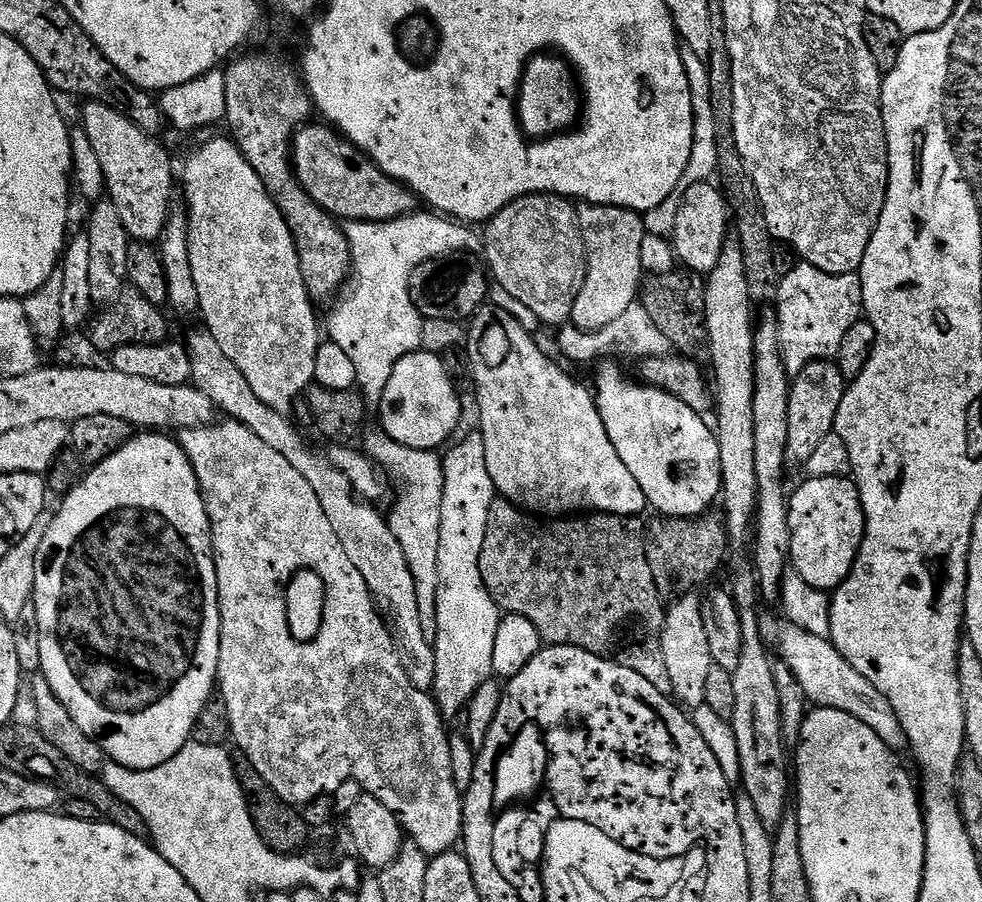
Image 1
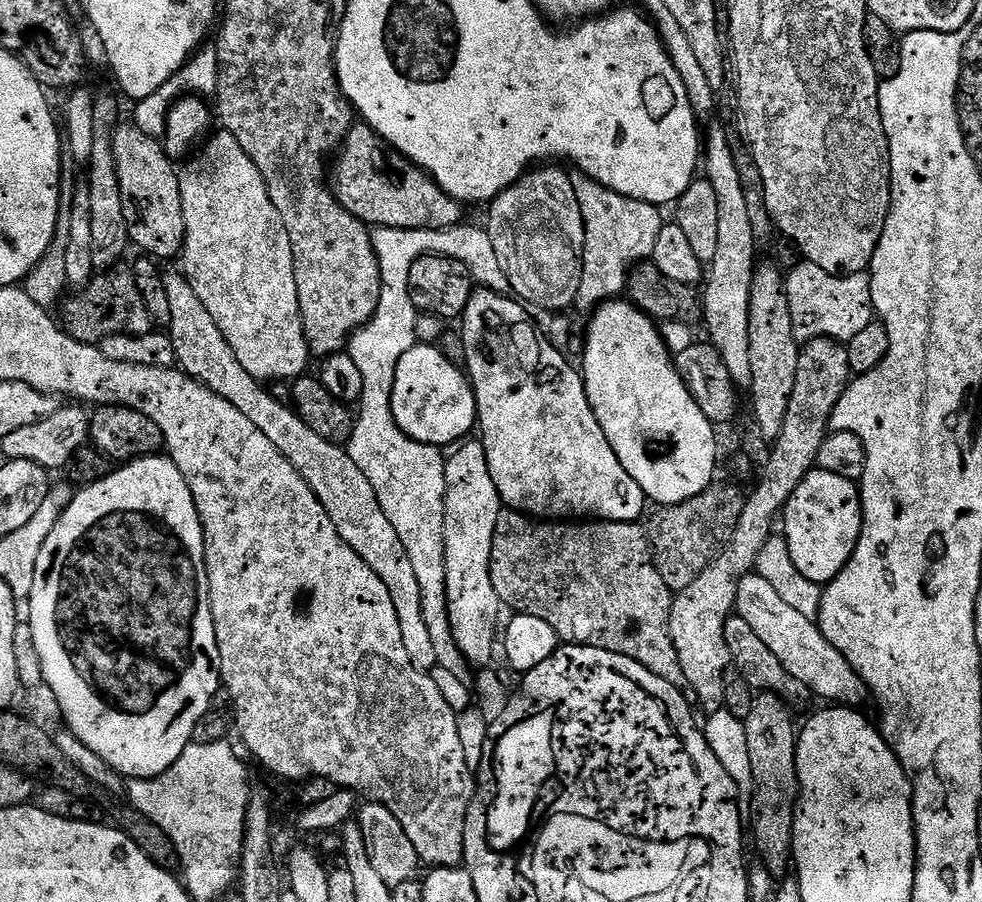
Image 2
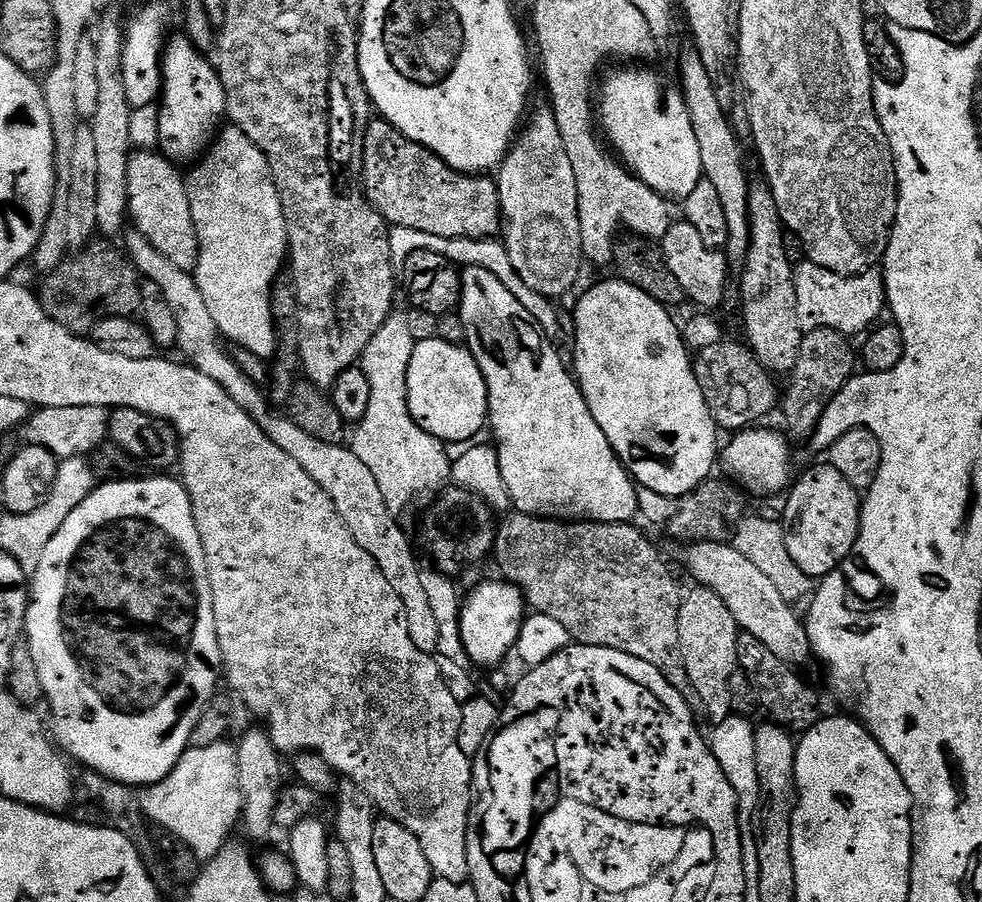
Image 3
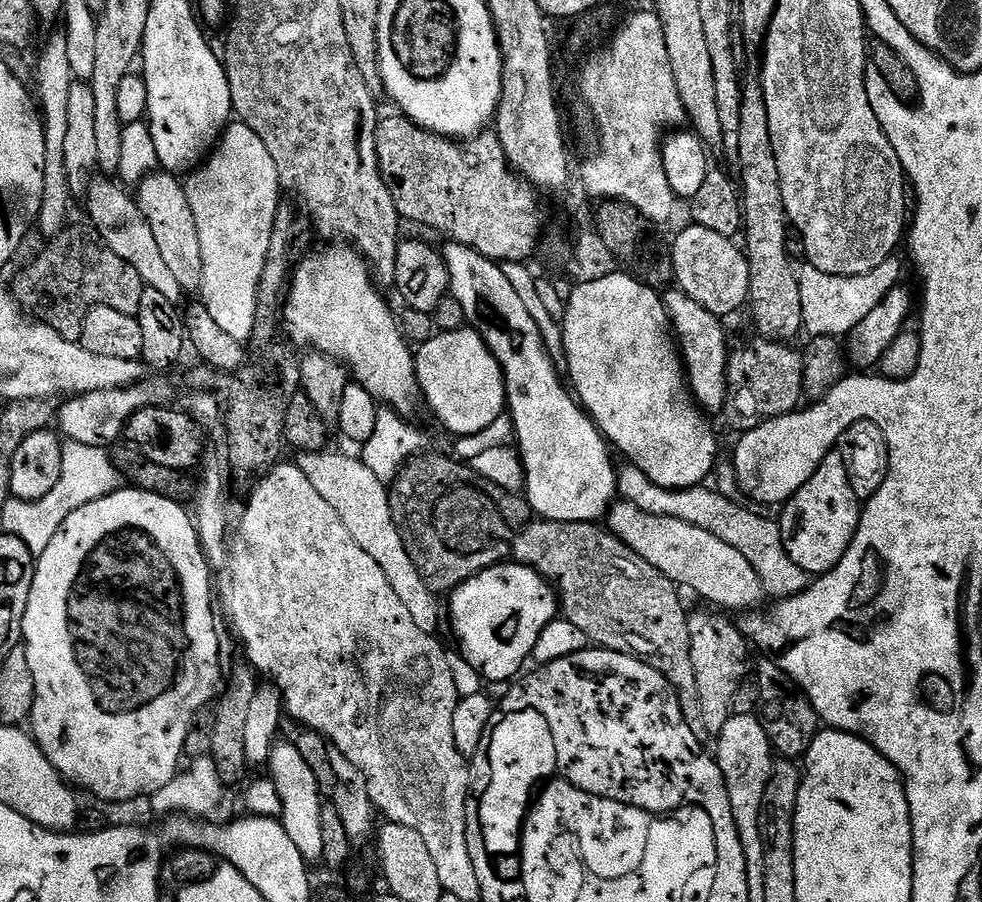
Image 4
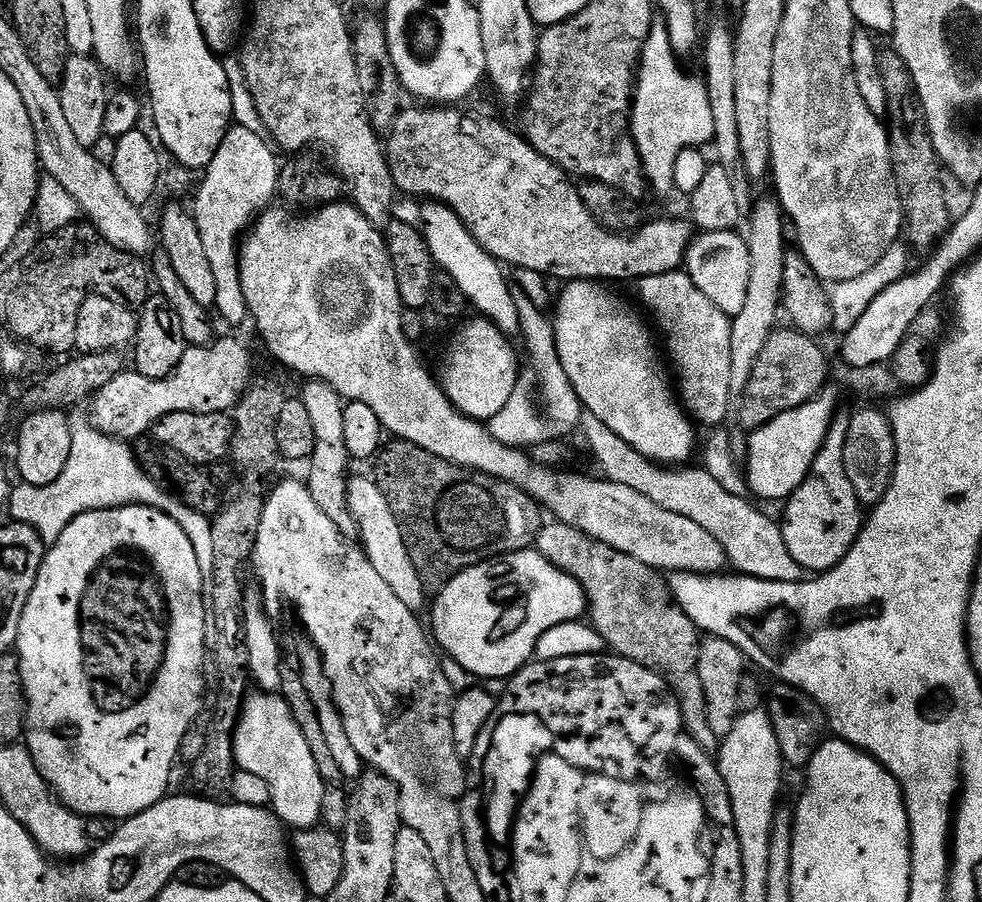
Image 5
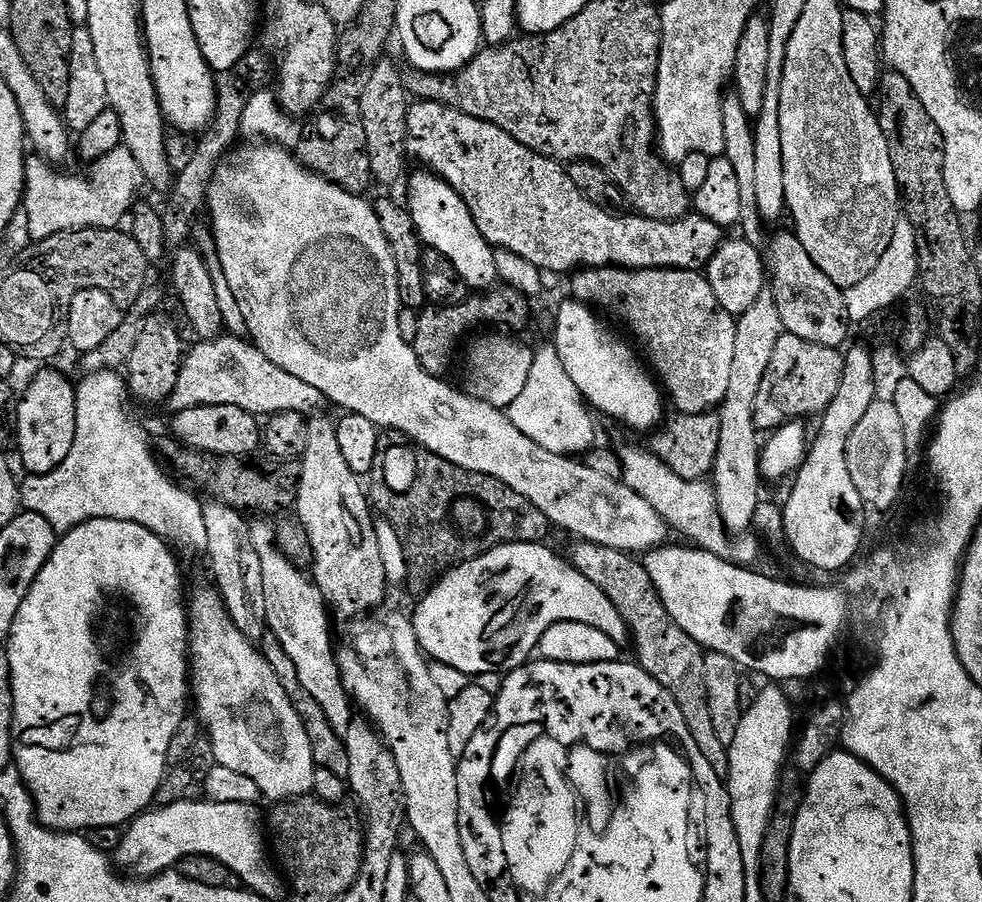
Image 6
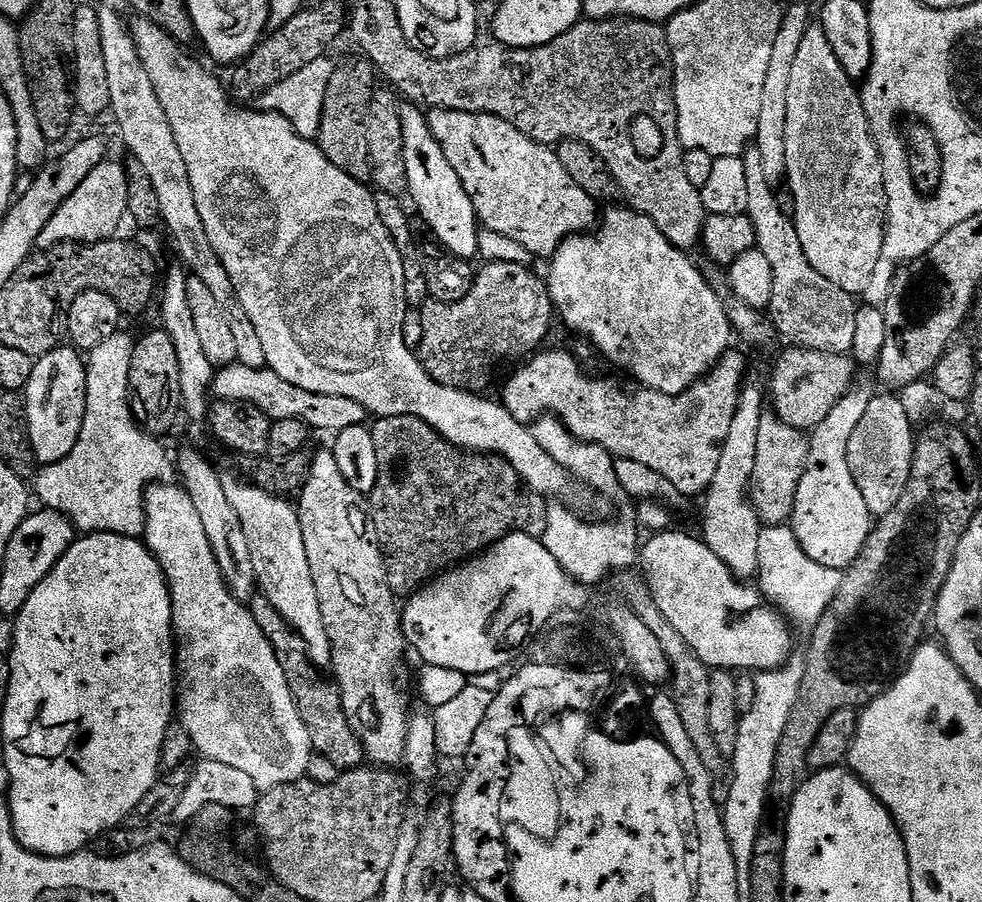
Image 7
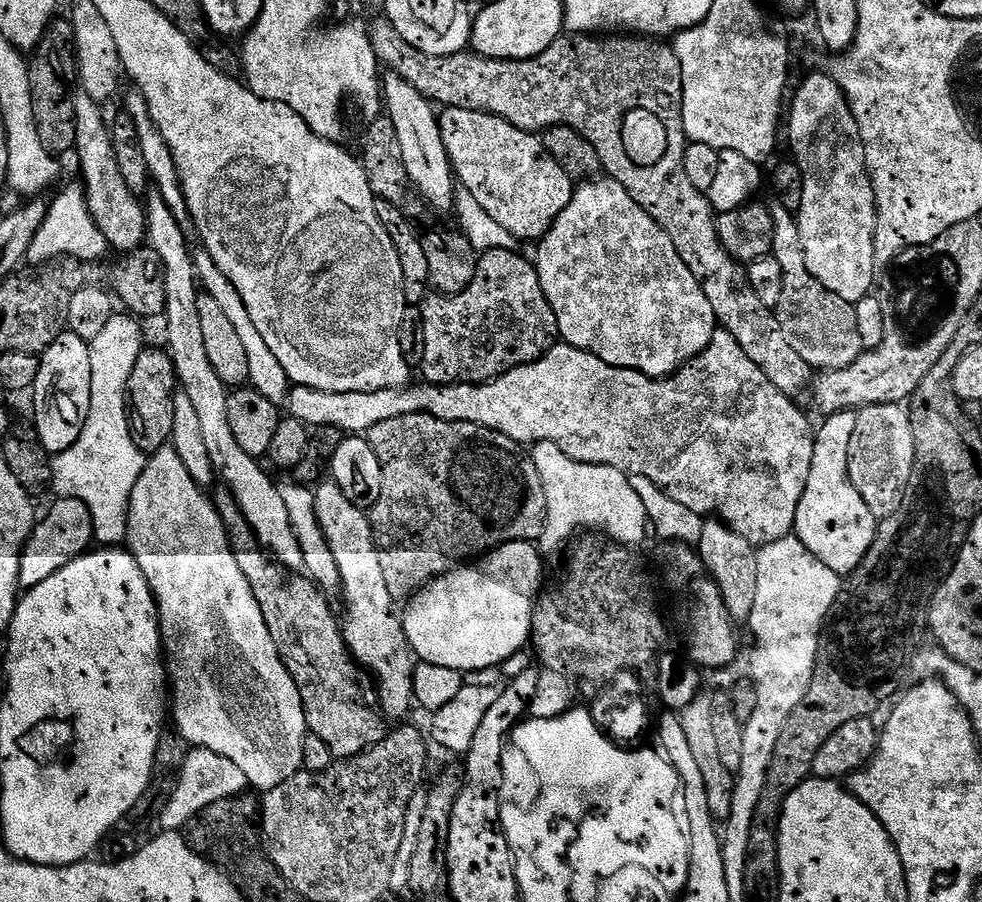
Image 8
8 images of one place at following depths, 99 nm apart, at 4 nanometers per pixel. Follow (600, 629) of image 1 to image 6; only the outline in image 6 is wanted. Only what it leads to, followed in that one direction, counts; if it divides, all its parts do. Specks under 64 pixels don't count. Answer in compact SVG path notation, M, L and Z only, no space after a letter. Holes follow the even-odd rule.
M580 540L573 544L576 545L572 548L572 556L570 555L572 567L590 578L590 582L601 588L610 602L614 602L620 617L628 626L634 648L636 644L634 656L637 663L663 688L670 690L674 702L678 702L678 710L682 710L682 718L688 727L689 739L693 740L693 747L701 748L706 754L711 753L711 748L717 747L718 741L714 734L714 724L710 722L710 708L706 698L705 649L694 643L669 618L643 563L635 555L589 540Z

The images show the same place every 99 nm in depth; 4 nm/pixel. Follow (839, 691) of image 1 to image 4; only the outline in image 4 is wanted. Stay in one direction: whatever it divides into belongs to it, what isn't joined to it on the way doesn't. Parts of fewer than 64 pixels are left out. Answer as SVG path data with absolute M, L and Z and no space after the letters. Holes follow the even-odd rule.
M623 498L617 499L609 508L606 524L623 544L634 550L638 558L650 562L654 570L666 574L666 578L673 580L681 589L697 592L717 609L752 610L759 605L756 603L760 599L765 599L766 593L758 574L754 574L754 566L750 566L734 546L722 542L722 538L710 530L700 529L678 518L650 514Z

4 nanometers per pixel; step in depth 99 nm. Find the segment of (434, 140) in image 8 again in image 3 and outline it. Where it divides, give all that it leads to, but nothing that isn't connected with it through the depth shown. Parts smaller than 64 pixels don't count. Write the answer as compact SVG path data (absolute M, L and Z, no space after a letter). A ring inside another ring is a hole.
M464 268L460 278L460 302L458 315L464 327L464 344L468 352L478 364L482 378L488 387L488 424L490 425L491 439L494 441L498 466L502 474L502 482L507 499L512 499L512 508L517 512L525 512L528 516L542 516L546 520L562 520L565 522L591 522L594 524L626 524L638 512L637 485L628 474L628 469L616 457L616 451L610 446L606 434L602 434L602 426L594 422L594 414L590 414L590 406L586 406L586 398L580 393L579 383L566 365L560 361L556 348L551 339L545 336L540 326L528 313L528 307L514 295L509 288L502 286L494 274L481 268Z

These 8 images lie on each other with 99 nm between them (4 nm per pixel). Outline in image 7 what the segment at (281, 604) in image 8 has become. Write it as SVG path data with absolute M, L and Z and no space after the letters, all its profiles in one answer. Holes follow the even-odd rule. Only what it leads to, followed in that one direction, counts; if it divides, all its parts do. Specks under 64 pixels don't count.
M259 594L252 597L250 611L258 626L262 626L262 634L274 646L274 654L278 654L278 662L282 666L282 674L286 674L286 682L290 686L290 694L294 694L294 702L298 706L298 714L302 714L302 722L306 722L306 730L310 730L310 742L313 753L330 758L334 766L341 770L359 768L365 763L362 742L350 728L350 722L344 713L340 690L331 679L323 680L321 669L317 668L304 650L304 643L289 628L288 623L270 606L270 602Z

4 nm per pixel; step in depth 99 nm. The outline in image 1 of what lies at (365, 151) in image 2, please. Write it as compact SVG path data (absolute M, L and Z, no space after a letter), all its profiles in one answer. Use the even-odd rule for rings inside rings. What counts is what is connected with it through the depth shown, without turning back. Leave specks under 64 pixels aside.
M309 122L297 131L292 141L292 167L306 194L322 210L341 222L393 220L417 211L418 197L411 188L391 180L361 148L355 148L335 128L316 123Z

